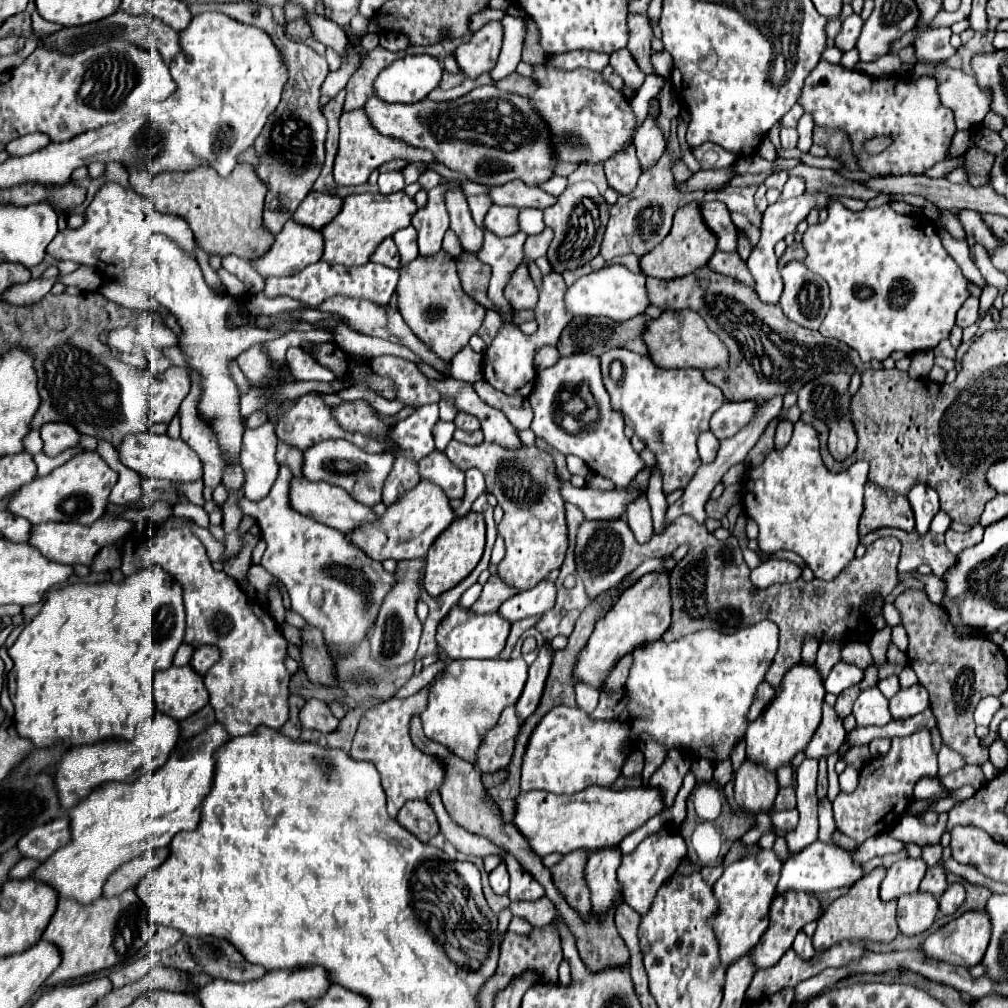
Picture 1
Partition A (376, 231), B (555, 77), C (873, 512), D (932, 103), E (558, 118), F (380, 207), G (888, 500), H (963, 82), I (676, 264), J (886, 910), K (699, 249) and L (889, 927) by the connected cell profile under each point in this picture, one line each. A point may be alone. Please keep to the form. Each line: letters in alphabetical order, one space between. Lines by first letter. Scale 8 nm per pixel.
A F
B E
C G
D
H
I K
J L

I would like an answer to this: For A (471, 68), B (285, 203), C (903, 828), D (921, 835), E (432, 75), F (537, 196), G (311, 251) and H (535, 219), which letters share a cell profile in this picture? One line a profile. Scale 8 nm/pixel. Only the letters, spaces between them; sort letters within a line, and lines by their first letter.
A
B
C D
E
F
G
H

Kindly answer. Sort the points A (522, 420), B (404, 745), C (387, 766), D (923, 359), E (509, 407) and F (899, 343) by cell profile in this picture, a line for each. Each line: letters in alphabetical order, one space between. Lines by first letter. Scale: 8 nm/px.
A E
B C
D
F

